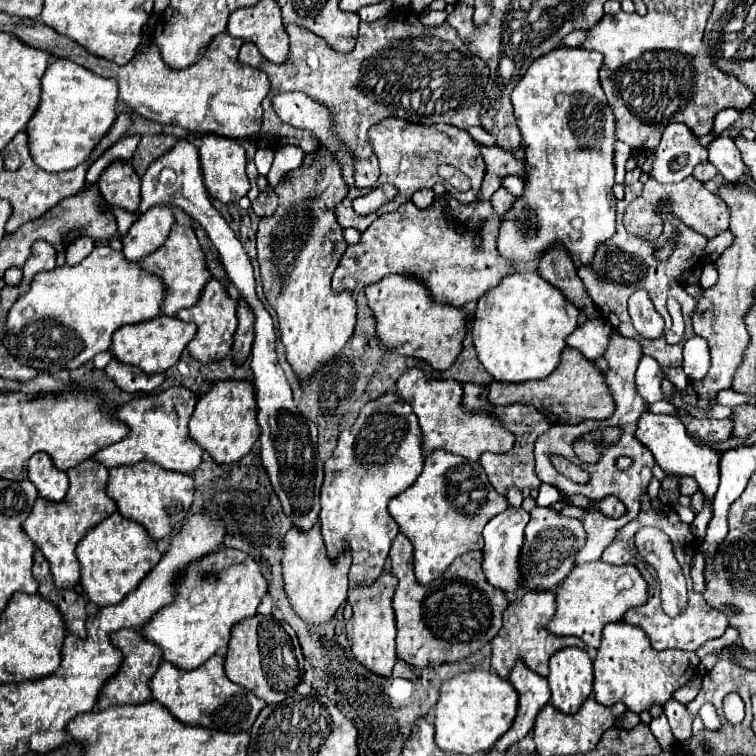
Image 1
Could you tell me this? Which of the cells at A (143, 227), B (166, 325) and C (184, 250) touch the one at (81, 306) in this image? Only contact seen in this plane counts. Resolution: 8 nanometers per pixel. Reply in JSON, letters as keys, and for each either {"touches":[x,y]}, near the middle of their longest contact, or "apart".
{"A":{"touches":[129,258]},"B":{"touches":[131,323]},"C":{"touches":[161,281]}}

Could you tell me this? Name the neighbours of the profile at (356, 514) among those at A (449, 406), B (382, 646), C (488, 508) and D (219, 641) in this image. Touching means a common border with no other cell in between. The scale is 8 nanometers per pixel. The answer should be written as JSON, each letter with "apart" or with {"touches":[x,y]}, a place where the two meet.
{"A":{"touches":[416,416]},"B":{"touches":[369,583]},"C":{"touches":[400,493]},"D":"apart"}

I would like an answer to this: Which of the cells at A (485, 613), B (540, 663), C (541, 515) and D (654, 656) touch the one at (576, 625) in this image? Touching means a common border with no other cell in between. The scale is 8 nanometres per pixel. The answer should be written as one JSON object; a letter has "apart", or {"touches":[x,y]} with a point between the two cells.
{"A":"apart","B":{"touches":[556,633]},"C":{"touches":[565,578]},"D":{"touches":[604,627]}}

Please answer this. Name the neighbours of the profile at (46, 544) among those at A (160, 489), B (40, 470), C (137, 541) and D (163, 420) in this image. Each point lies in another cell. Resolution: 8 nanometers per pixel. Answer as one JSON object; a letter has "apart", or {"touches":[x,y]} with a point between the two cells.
{"A":{"touches":[108,493]},"B":{"touches":[65,494]},"C":{"touches":[83,537]},"D":{"touches":[101,463]}}

